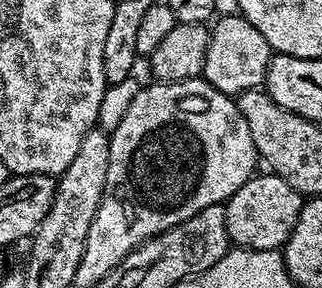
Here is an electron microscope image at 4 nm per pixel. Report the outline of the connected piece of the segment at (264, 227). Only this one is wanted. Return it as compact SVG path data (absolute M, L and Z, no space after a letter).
M256 173L223 206L228 239L244 250L279 250L286 246L303 211L304 195L299 194L281 176Z

